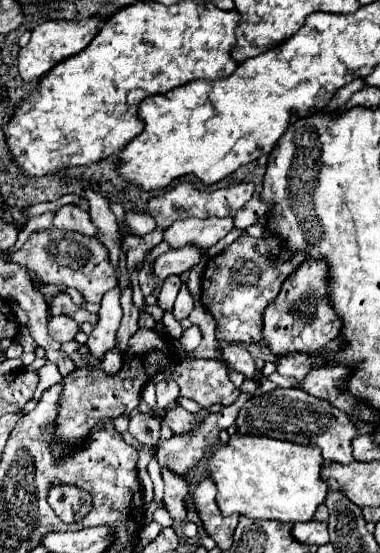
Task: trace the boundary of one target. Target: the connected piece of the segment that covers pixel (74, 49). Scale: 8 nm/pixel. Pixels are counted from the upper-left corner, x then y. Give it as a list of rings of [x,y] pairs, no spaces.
[[[53,19],[53,21],[45,21],[45,23],[37,25],[31,31],[29,43],[17,55],[19,75],[23,77],[23,81],[39,81],[41,75],[45,75],[55,63],[59,63],[59,61],[79,53],[81,49],[85,49],[91,43],[91,39],[95,37],[97,31],[99,31],[99,25],[93,19],[87,19],[87,21]]]

